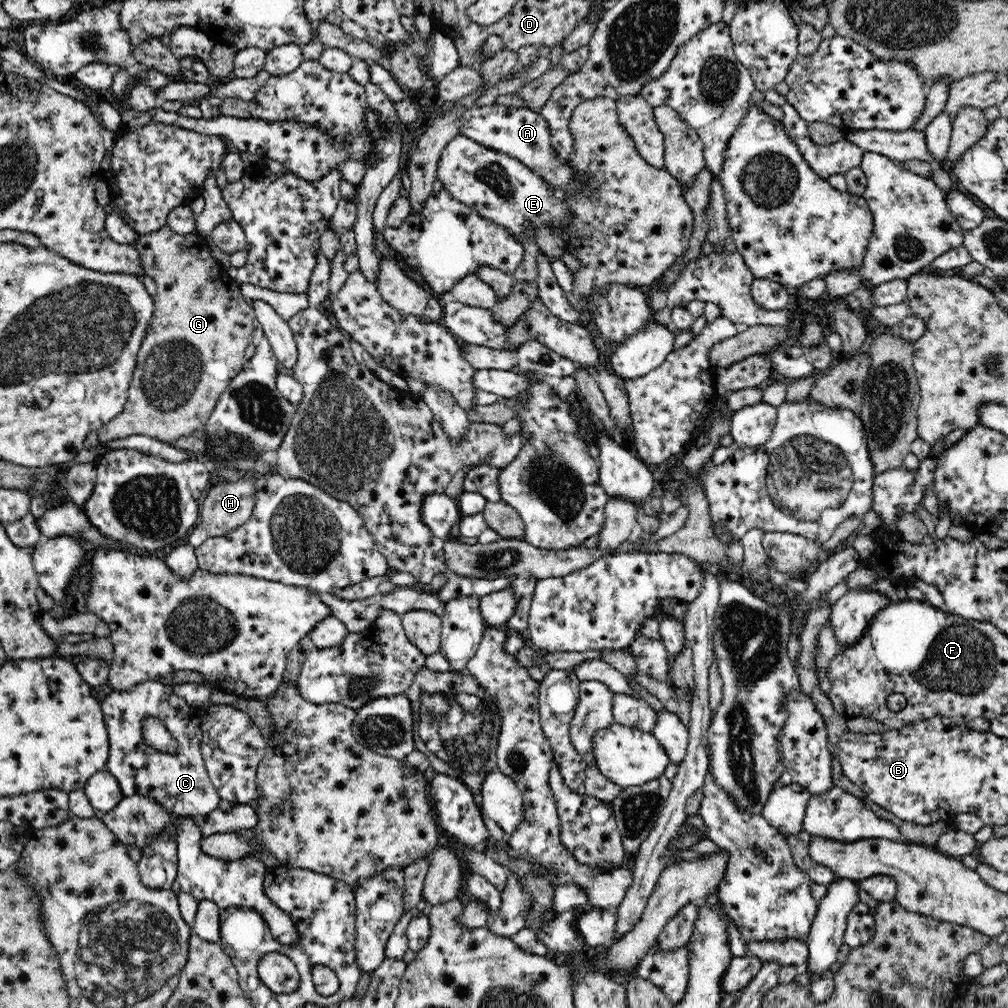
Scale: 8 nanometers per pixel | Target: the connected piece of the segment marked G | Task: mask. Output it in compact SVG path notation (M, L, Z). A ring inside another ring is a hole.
M166 225L157 231L144 234L138 232L135 240L135 249L138 251L140 257L143 275L150 276L157 284L157 293L153 296L153 315L151 323L147 327L146 334L139 346L138 358L136 358L136 366L133 370L133 377L128 389L124 408L118 416L115 416L108 424L104 424L104 426L98 430L97 438L100 442L106 443L138 434L160 440L160 442L174 447L176 440L188 438L188 436L192 436L194 432L199 432L204 428L208 418L210 418L210 415L216 408L216 402L218 402L220 396L226 392L230 381L240 372L243 364L247 363L247 361L244 360L244 351L250 346L257 318L255 317L255 310L244 301L239 284L213 259L213 256L209 252L208 240L205 236L202 236L200 232L180 235L169 230Z

